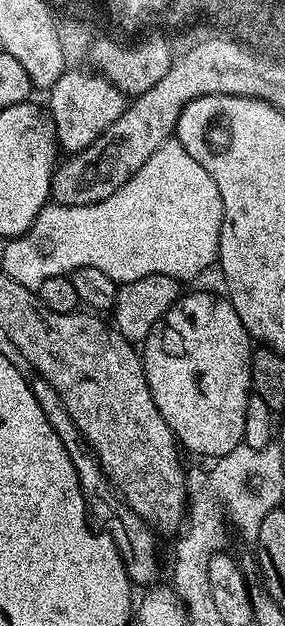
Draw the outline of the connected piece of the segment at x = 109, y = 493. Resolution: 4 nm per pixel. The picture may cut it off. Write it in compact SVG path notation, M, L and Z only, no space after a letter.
M33 376L30 384L34 391L34 399L38 399L50 427L54 427L54 431L58 431L58 439L62 439L62 447L66 451L66 455L70 455L70 463L74 463L74 471L78 471L78 483L82 487L84 504L88 506L89 514L103 532L111 533L112 541L120 552L124 569L133 586L140 587L140 585L150 584L160 573L160 557L156 554L157 534L153 532L148 522L142 520L124 502L124 498L116 492L112 482L104 474L104 468L100 465L95 451L82 435L82 431L78 431L78 423L74 423L74 419L70 419L70 411L66 411L58 391L54 391L54 387L50 387L50 383L46 383L46 379L41 377Z

